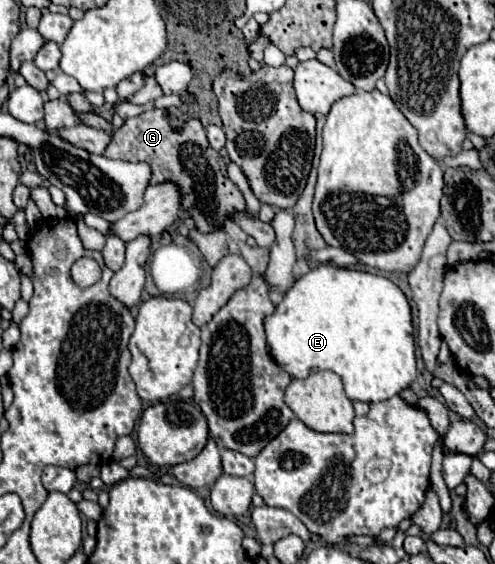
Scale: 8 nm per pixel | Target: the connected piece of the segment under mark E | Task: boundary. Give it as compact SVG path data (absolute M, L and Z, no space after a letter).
M334 265L310 269L288 289L282 303L276 305L276 311L264 319L264 329L274 361L290 377L306 379L312 371L330 369L342 377L346 395L352 401L378 403L392 399L416 379L410 305L400 287L380 275Z

